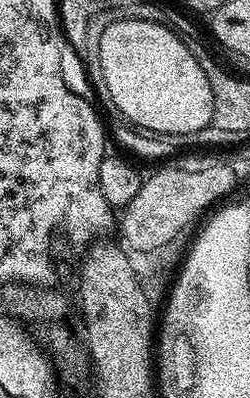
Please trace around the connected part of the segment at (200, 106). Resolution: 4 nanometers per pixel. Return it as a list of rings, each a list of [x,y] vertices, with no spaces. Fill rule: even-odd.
[[[115,19],[108,24],[99,38],[99,66],[103,70],[104,95],[115,106],[130,125],[144,128],[146,132],[163,134],[201,134],[213,122],[213,95],[211,82],[203,74],[203,66],[191,54],[188,43],[180,40],[172,27],[156,20]]]

